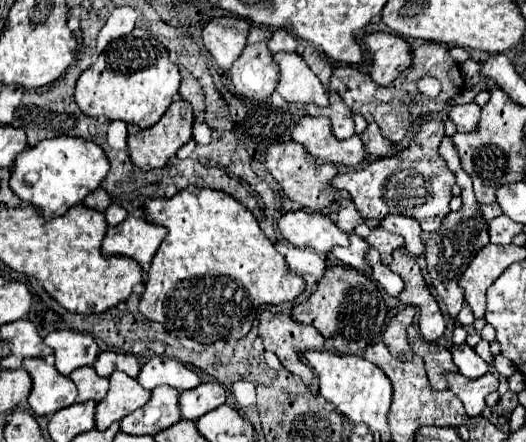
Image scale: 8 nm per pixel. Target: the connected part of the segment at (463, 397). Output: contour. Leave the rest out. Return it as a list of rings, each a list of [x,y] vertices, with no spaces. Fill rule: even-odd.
[[[446,373],[450,391],[464,403],[464,409],[470,417],[480,415],[486,409],[486,397],[492,391],[498,391],[498,379],[492,373],[486,373],[480,379],[466,379],[460,373]]]

